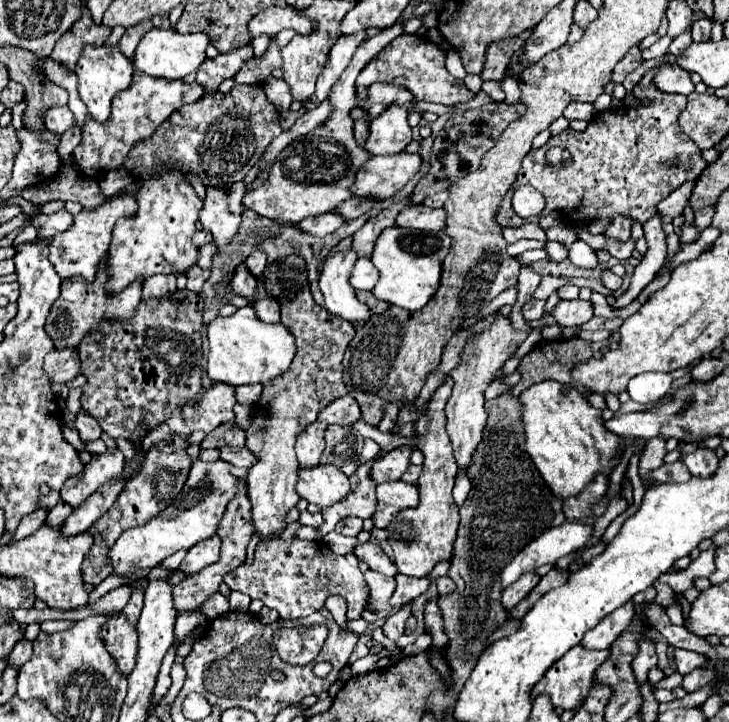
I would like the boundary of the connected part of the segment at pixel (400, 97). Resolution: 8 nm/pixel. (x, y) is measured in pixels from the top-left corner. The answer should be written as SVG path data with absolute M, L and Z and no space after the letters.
M374 83L368 89L368 103L364 103L362 109L366 109L372 117L378 117L390 105L404 107L408 113L412 113L414 111L414 95L400 85Z

